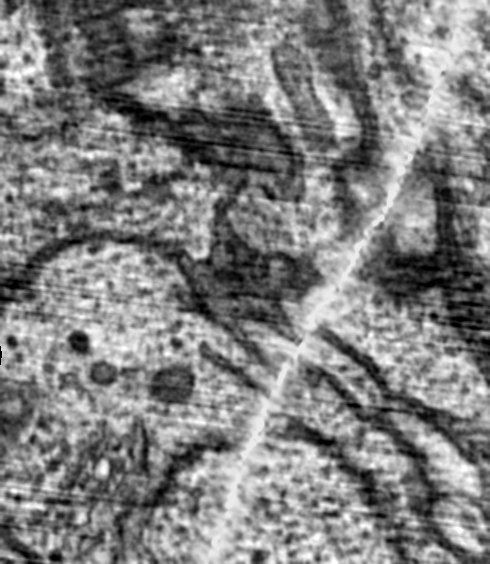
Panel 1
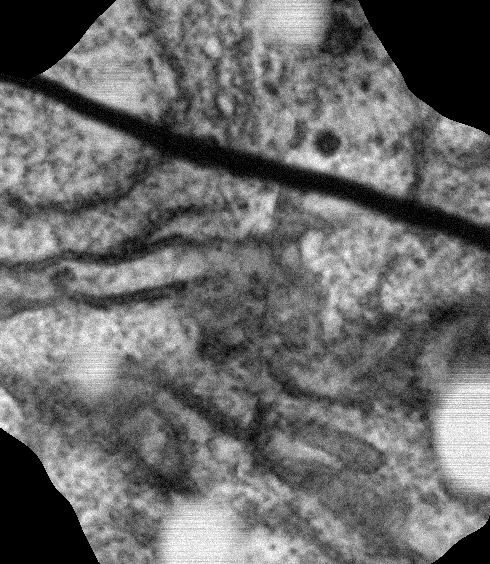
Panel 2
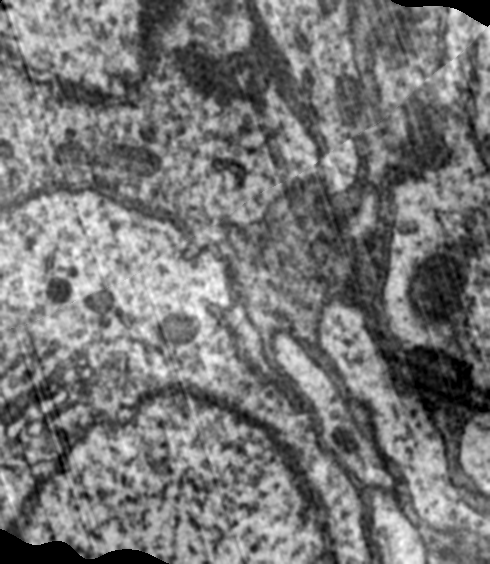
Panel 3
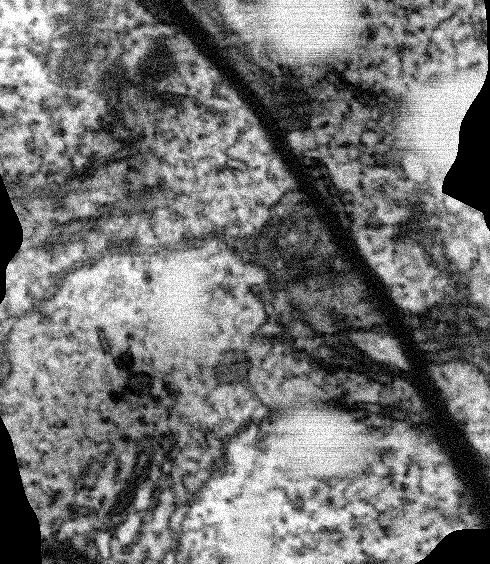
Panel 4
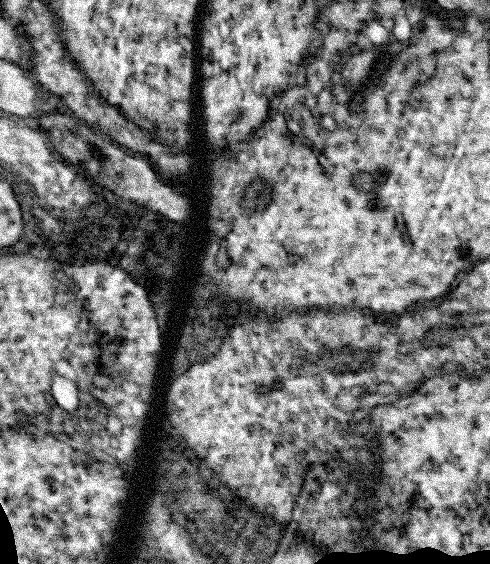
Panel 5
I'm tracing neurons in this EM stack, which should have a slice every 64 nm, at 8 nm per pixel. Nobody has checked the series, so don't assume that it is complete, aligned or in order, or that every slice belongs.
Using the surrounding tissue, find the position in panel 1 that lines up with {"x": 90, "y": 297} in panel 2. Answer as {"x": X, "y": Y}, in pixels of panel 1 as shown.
{"x": 370, "y": 371}

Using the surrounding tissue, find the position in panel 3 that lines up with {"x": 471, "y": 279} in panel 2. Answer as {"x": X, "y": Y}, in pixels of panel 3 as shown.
{"x": 156, "y": 82}

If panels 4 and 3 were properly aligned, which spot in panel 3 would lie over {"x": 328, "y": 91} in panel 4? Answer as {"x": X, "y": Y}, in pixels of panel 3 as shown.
{"x": 458, "y": 153}

